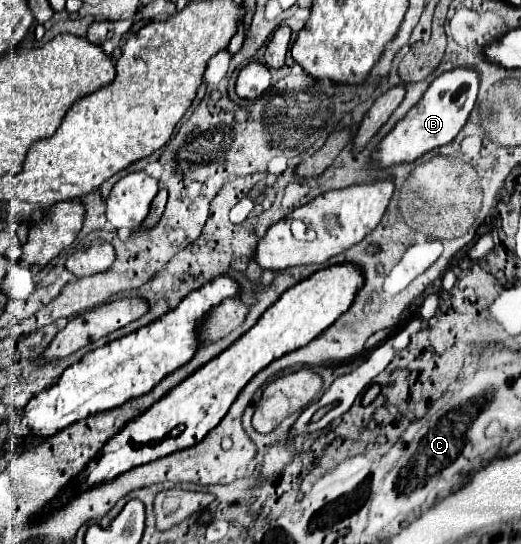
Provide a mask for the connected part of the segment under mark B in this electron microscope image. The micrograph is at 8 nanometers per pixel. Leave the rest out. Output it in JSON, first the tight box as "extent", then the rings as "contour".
{"extent":[372,68,480,168],"contour":[[[454,68],[452,72],[444,72],[440,74],[426,90],[426,94],[422,96],[422,100],[396,124],[396,128],[380,142],[378,152],[372,156],[376,160],[378,166],[388,168],[392,164],[400,164],[400,162],[412,162],[416,158],[420,158],[422,154],[430,152],[432,148],[444,146],[448,142],[452,142],[456,138],[456,134],[462,130],[462,126],[468,122],[468,116],[474,108],[476,102],[476,94],[478,94],[478,86],[480,86],[480,74],[474,68]]]}

